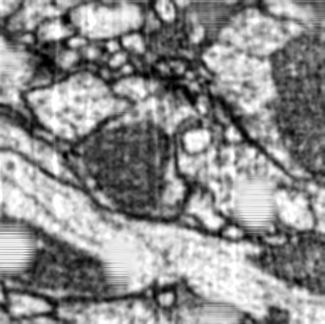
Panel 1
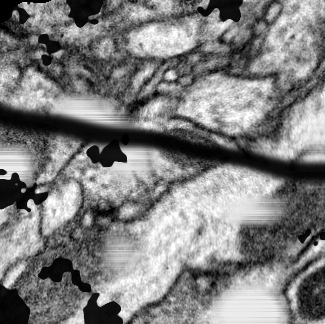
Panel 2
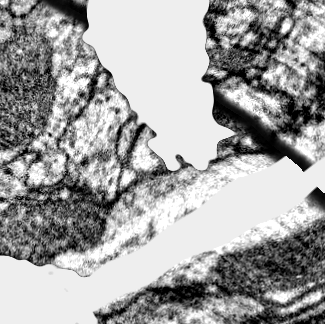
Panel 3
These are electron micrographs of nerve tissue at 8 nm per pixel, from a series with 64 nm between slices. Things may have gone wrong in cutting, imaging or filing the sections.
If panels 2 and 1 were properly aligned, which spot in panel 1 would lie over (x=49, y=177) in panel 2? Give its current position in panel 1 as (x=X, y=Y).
(x=296, y=174)

